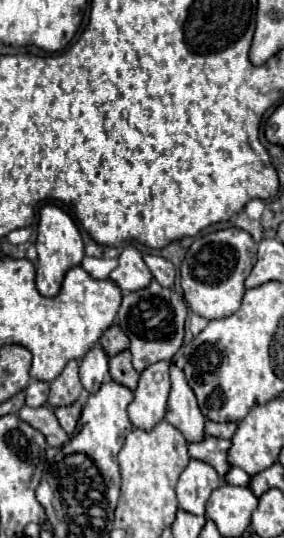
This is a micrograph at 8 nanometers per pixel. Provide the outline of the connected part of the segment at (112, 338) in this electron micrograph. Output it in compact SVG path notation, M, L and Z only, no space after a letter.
M116 323L112 327L108 327L108 331L104 331L104 335L100 337L100 345L110 357L124 351L124 349L128 349L128 343L130 341L128 341L126 333Z

